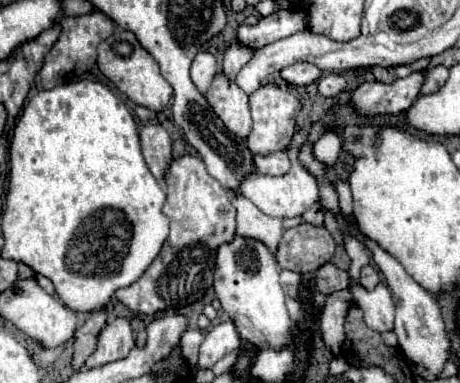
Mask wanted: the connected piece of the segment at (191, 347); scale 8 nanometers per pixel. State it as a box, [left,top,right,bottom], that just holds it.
[180,329,204,363]

